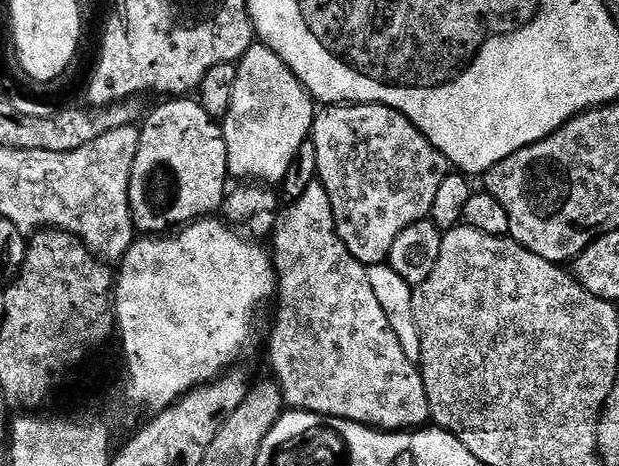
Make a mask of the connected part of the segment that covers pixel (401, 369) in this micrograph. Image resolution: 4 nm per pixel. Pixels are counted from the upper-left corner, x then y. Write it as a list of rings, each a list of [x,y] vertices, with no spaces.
[[[315,179],[303,191],[302,196],[294,203],[287,205],[277,215],[276,226],[270,235],[270,255],[272,265],[276,267],[276,290],[274,305],[276,304],[276,321],[272,324],[272,337],[268,340],[268,360],[272,363],[275,383],[280,386],[280,393],[284,396],[285,405],[297,412],[313,412],[330,416],[337,422],[350,424],[365,424],[367,428],[375,428],[382,432],[403,432],[423,428],[430,420],[430,402],[426,398],[426,386],[422,382],[419,367],[406,358],[406,350],[402,350],[402,342],[398,342],[398,334],[390,330],[390,322],[386,322],[386,313],[378,303],[378,298],[370,287],[370,278],[365,264],[358,262],[350,250],[338,238],[338,230],[334,226],[334,210],[330,206],[330,194],[326,194],[326,186],[322,186],[320,179]]]

